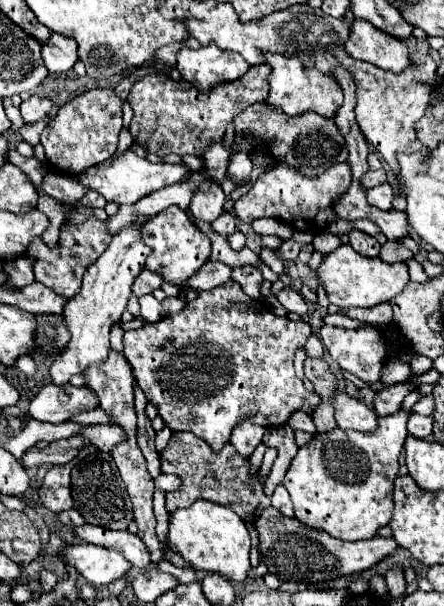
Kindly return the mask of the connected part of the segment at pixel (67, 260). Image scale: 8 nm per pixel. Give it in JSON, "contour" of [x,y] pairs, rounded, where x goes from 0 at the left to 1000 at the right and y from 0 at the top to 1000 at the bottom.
{"contour":[[[212,358],[198,361],[198,368],[153,368],[146,365],[135,375],[135,388],[126,408],[108,408],[92,391],[79,393],[68,401],[68,414],[59,414],[68,424],[77,424],[77,464],[99,467],[131,487],[149,487],[153,493],[180,483],[185,474],[185,454],[243,408],[252,388],[239,381],[239,371],[230,365],[216,365]]]}

